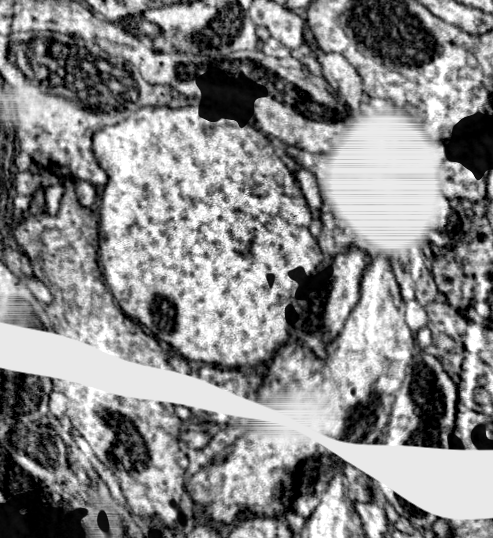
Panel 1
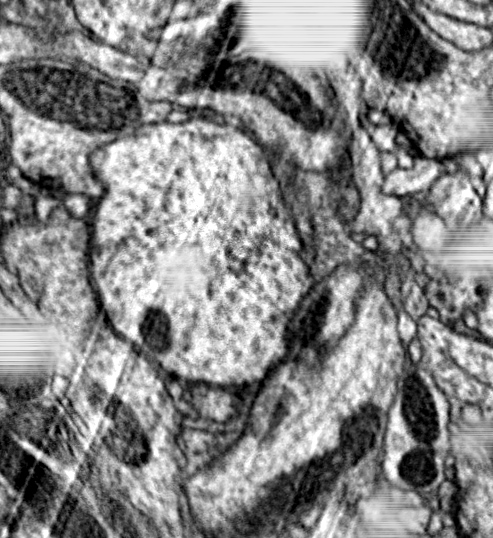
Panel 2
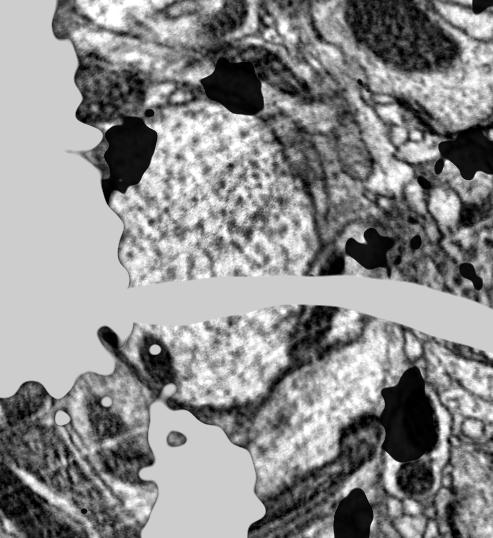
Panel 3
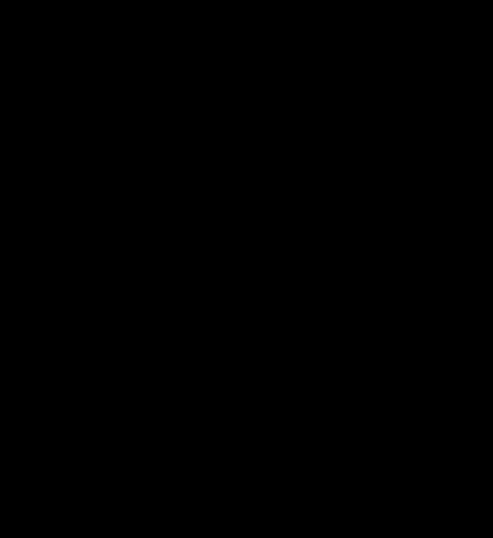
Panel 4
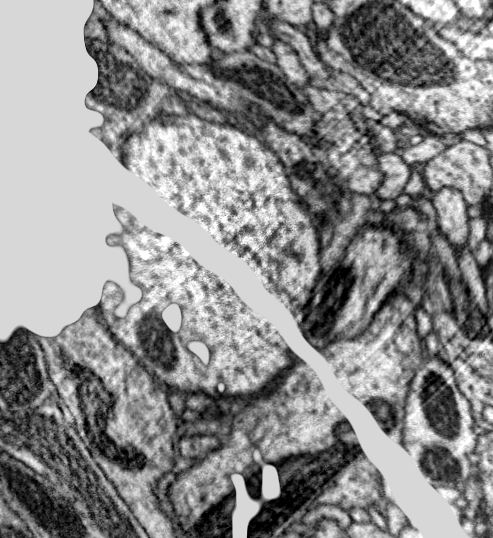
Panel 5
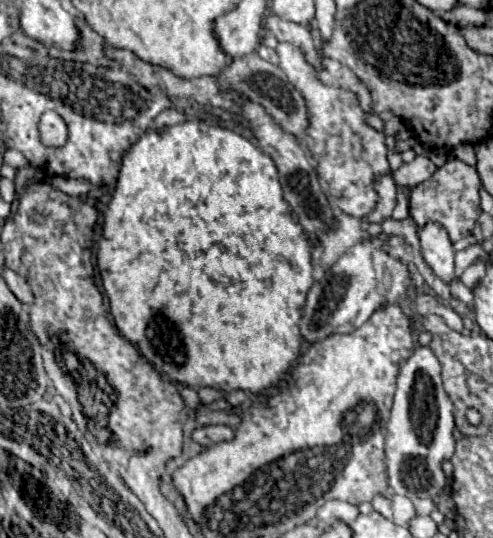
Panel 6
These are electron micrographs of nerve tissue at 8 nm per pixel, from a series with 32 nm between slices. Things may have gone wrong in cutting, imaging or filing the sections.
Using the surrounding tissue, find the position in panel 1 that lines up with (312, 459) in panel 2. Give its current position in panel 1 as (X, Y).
(311, 453)

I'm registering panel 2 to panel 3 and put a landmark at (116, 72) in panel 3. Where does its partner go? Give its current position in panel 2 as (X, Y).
(115, 87)

